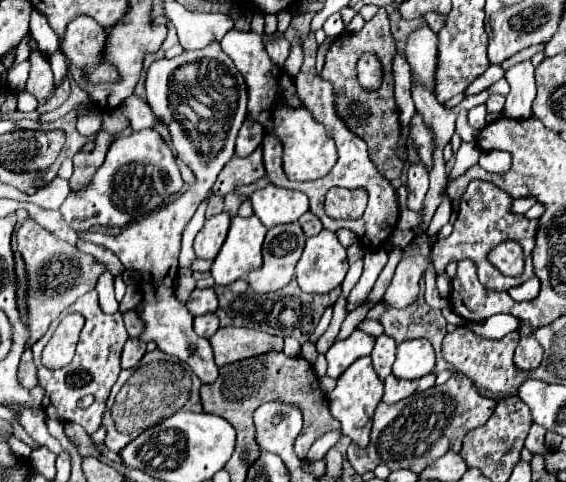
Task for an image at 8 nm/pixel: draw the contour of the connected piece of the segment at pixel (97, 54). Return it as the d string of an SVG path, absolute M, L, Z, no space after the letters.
M76 16L64 32L60 44L62 54L76 66L86 72L86 78L92 82L98 80L116 80L118 72L104 64L104 44L108 30L96 24L90 16Z

